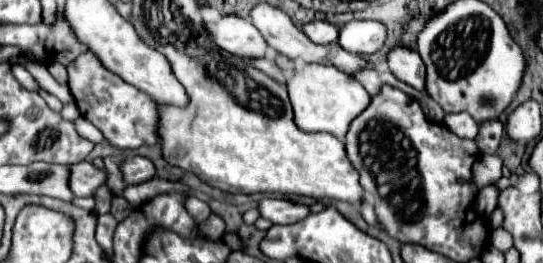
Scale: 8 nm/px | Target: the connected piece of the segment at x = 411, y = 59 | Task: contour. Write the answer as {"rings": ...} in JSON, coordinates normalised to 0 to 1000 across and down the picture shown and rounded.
{"rings":[[[727,183],[727,190],[720,190],[713,243],[735,304],[783,350],[783,251],[779,251],[779,228],[768,205],[768,190]]]}

